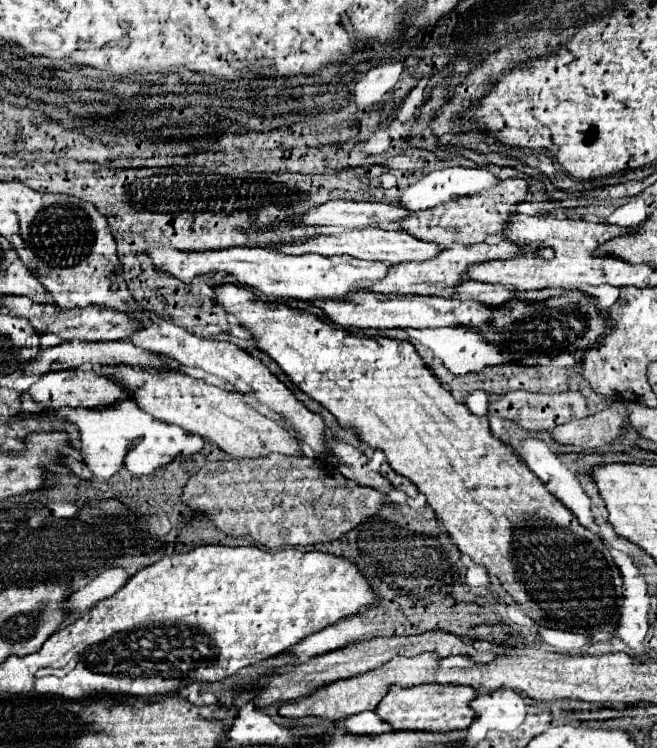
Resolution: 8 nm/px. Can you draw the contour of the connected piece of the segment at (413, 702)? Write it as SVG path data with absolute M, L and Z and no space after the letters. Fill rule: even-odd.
M424 684L414 688L390 688L388 694L376 708L376 714L388 722L394 730L426 730L426 732L456 732L466 730L474 722L474 708L470 702L478 692L470 686L442 686L442 684Z

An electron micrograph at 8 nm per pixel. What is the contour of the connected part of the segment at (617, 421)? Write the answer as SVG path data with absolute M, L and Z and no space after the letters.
M612 400L602 412L562 424L562 428L550 430L550 434L560 444L574 444L592 450L604 442L614 442L622 434L624 424L628 424L626 404L624 400Z

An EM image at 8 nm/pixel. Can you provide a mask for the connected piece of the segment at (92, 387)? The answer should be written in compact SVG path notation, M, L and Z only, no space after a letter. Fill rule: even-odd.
M58 370L58 372L48 372L44 376L40 376L40 380L36 384L30 386L28 390L30 398L36 404L42 404L48 410L56 410L56 408L102 408L108 404L114 404L116 400L126 398L126 394L122 392L122 388L118 388L118 384L110 384L110 380L102 380L102 376L98 376L94 370Z

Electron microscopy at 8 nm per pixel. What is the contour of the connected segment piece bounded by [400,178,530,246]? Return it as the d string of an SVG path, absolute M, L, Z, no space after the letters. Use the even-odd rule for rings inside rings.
M510 178L486 192L480 192L474 196L464 196L458 200L434 206L430 210L414 212L414 216L410 216L410 220L402 220L400 226L404 230L408 230L412 236L418 236L420 240L426 240L426 242L436 242L440 246L478 244L490 236L502 236L508 226L508 220L514 214L512 208L518 206L528 194L530 192L528 192L526 180Z

